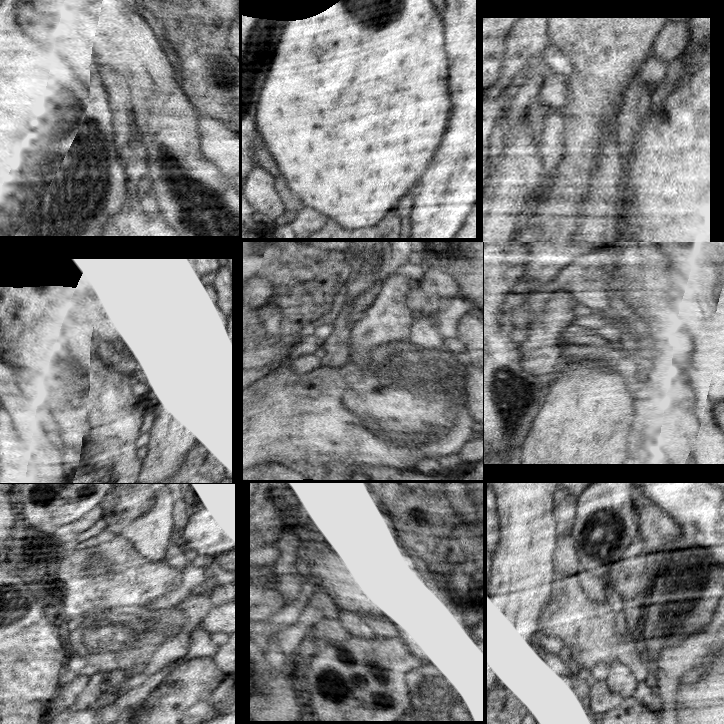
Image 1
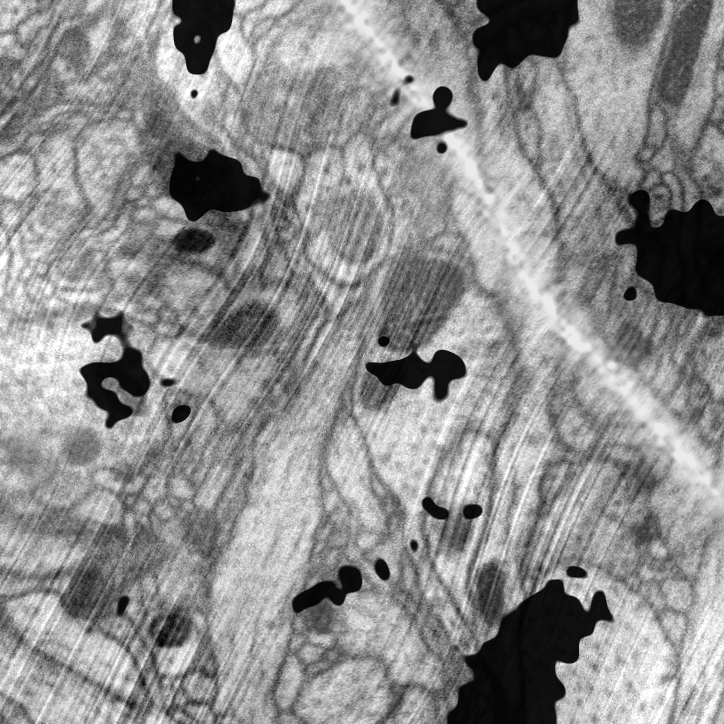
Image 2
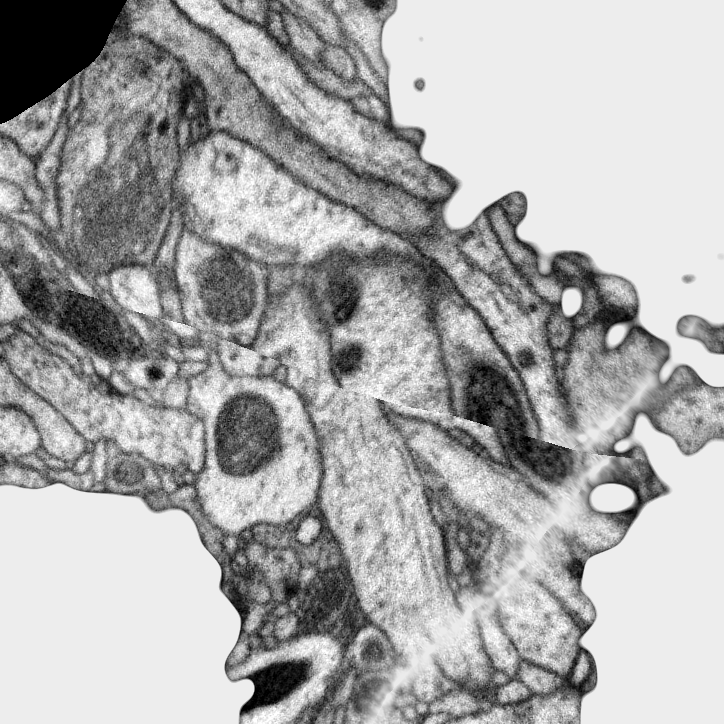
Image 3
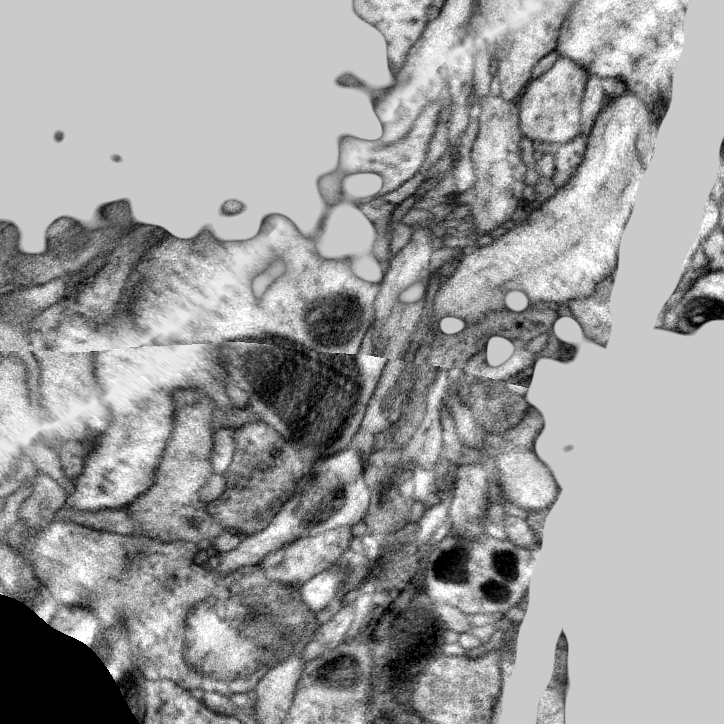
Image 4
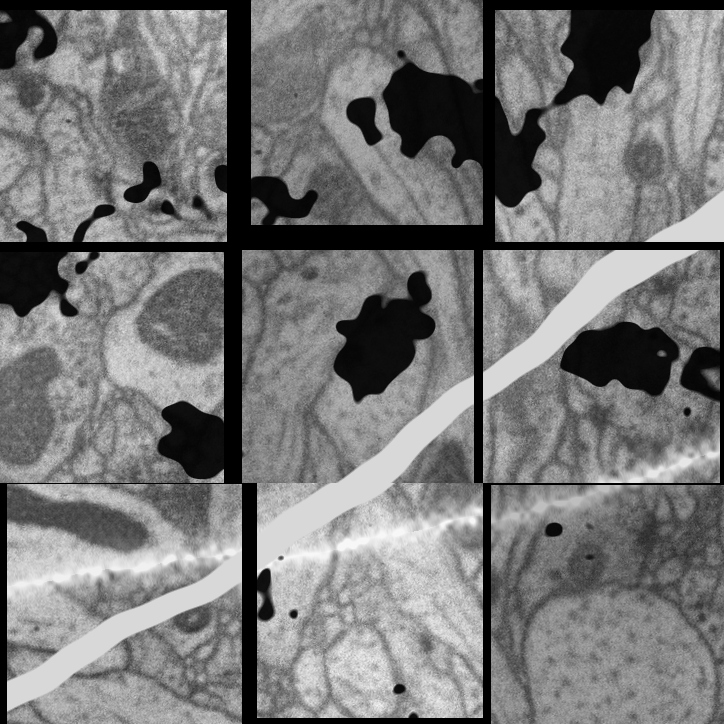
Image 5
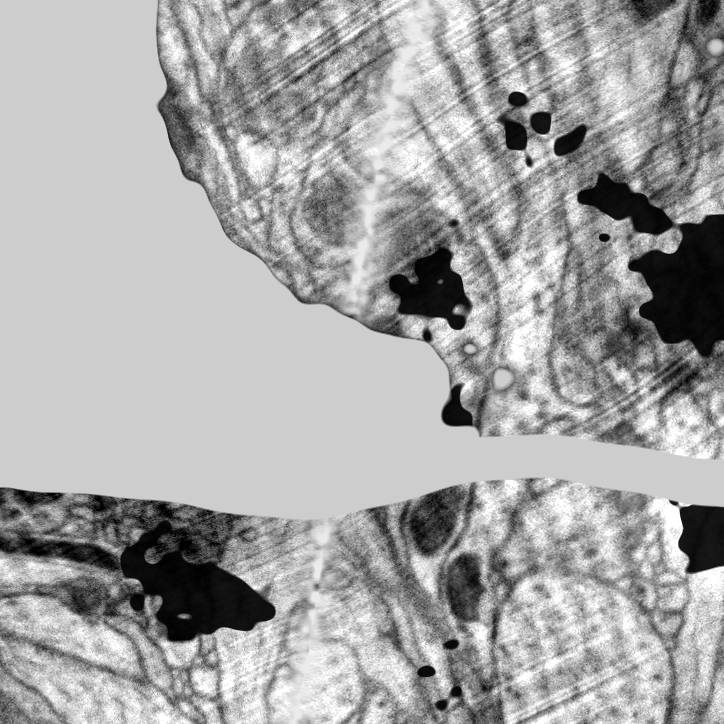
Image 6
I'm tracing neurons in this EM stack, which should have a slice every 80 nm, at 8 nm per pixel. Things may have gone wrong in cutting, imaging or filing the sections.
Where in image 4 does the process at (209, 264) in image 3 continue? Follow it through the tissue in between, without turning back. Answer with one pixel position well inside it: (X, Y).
(330, 493)

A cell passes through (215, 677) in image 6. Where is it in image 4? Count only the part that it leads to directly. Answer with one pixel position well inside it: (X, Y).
(723, 252)

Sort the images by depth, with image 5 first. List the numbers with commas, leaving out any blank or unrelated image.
5, 3, 6, 2, 4, 1

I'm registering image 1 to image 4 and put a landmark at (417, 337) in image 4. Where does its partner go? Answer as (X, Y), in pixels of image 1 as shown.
(163, 53)

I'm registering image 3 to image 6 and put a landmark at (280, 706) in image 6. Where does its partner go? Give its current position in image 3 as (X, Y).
(501, 646)

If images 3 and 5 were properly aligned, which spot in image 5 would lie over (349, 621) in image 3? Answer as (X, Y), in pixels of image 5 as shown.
(184, 532)

